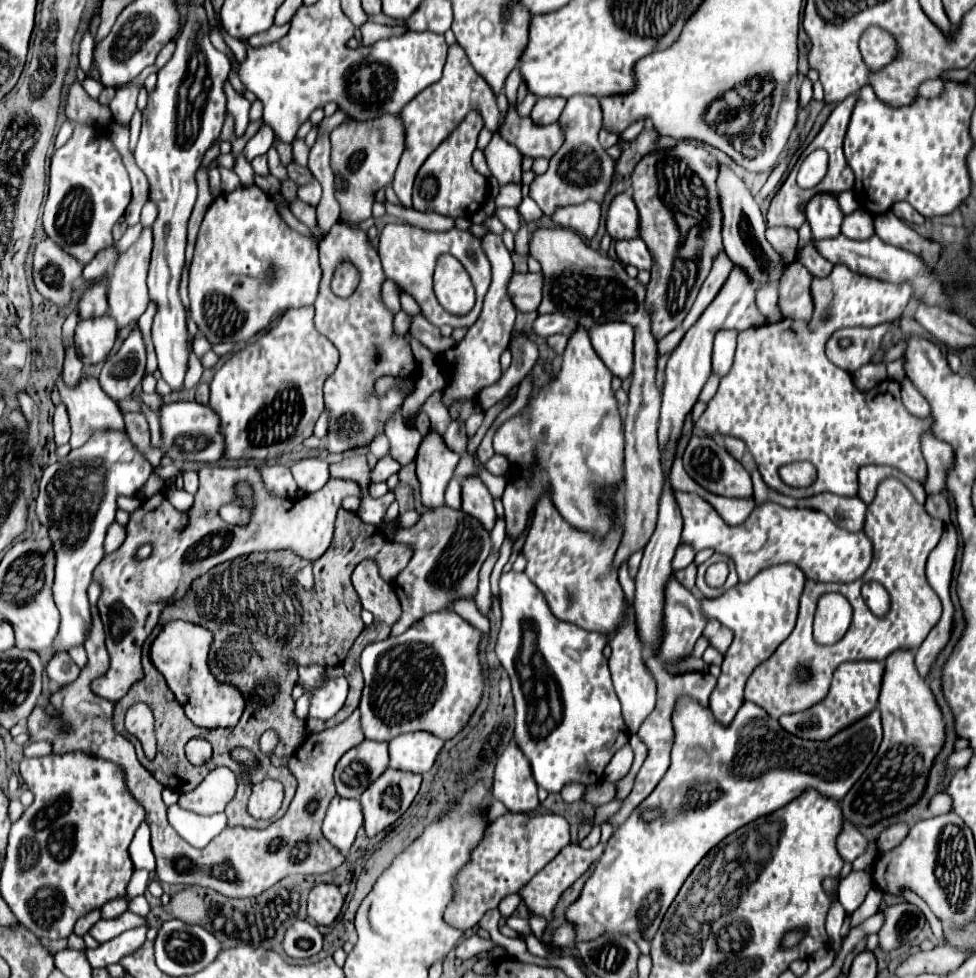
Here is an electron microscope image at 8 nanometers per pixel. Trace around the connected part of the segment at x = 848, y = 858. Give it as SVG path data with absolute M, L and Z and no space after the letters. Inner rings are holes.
M844 821L842 829L848 829L848 833L840 831L840 837L836 839L836 849L846 863L852 863L856 857L860 857L868 851L870 841L848 821Z

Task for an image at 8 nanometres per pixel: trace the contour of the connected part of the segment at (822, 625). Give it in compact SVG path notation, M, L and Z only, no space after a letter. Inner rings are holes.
M826 593L818 601L813 623L813 638L818 645L829 646L844 637L852 622L853 610L840 593Z

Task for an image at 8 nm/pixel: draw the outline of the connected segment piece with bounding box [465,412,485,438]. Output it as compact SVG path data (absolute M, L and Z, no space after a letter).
M478 412L472 415L465 422L465 429L468 438L472 437L476 433L481 423L483 422L484 417L485 417L485 412Z

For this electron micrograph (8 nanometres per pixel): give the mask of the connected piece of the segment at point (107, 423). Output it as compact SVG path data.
M60 379L58 389L70 415L72 447L84 445L96 429L124 429L118 405L100 389L98 379L80 379L76 389L68 389Z

